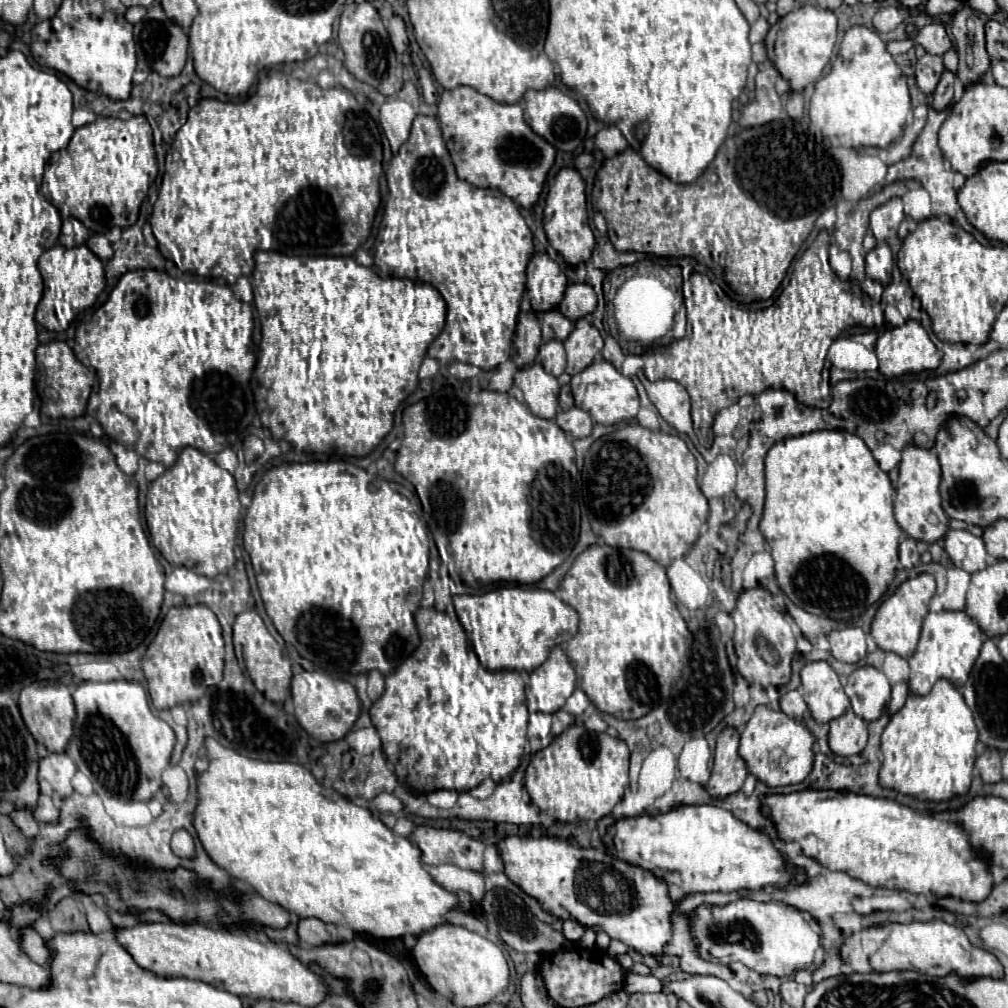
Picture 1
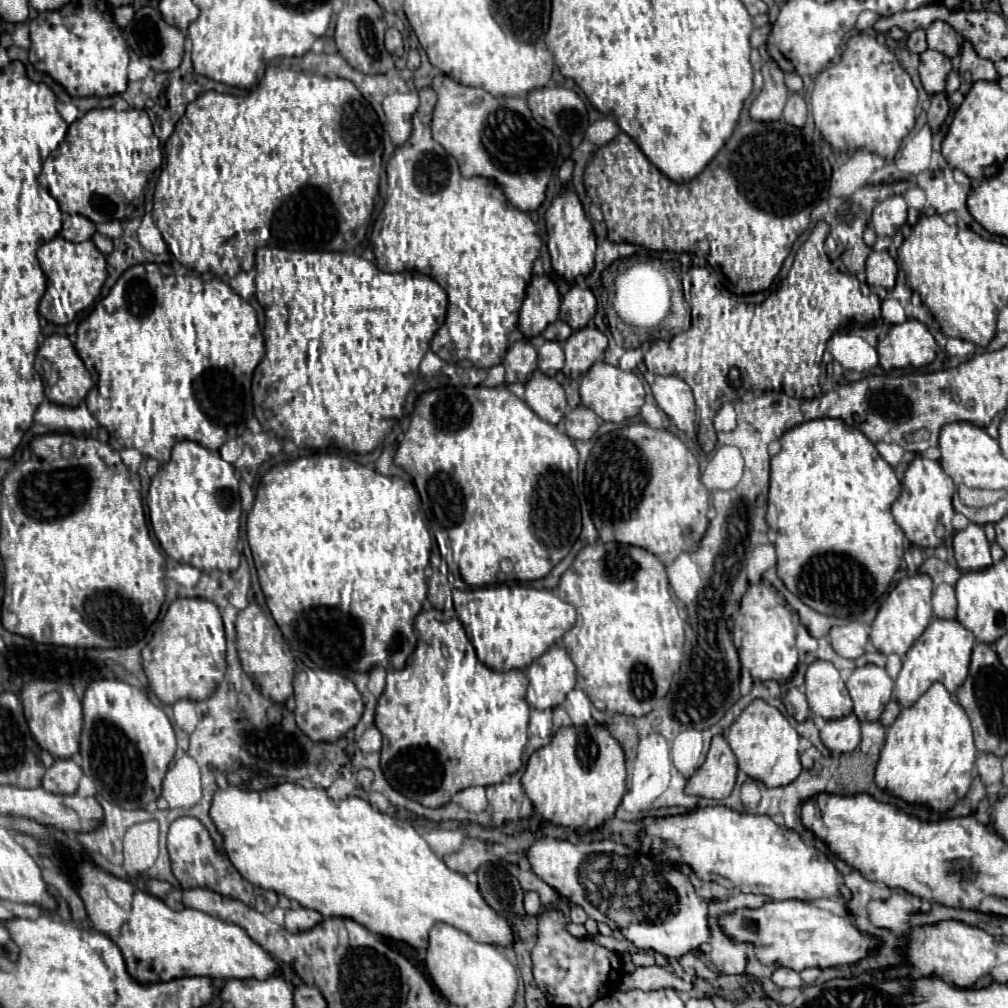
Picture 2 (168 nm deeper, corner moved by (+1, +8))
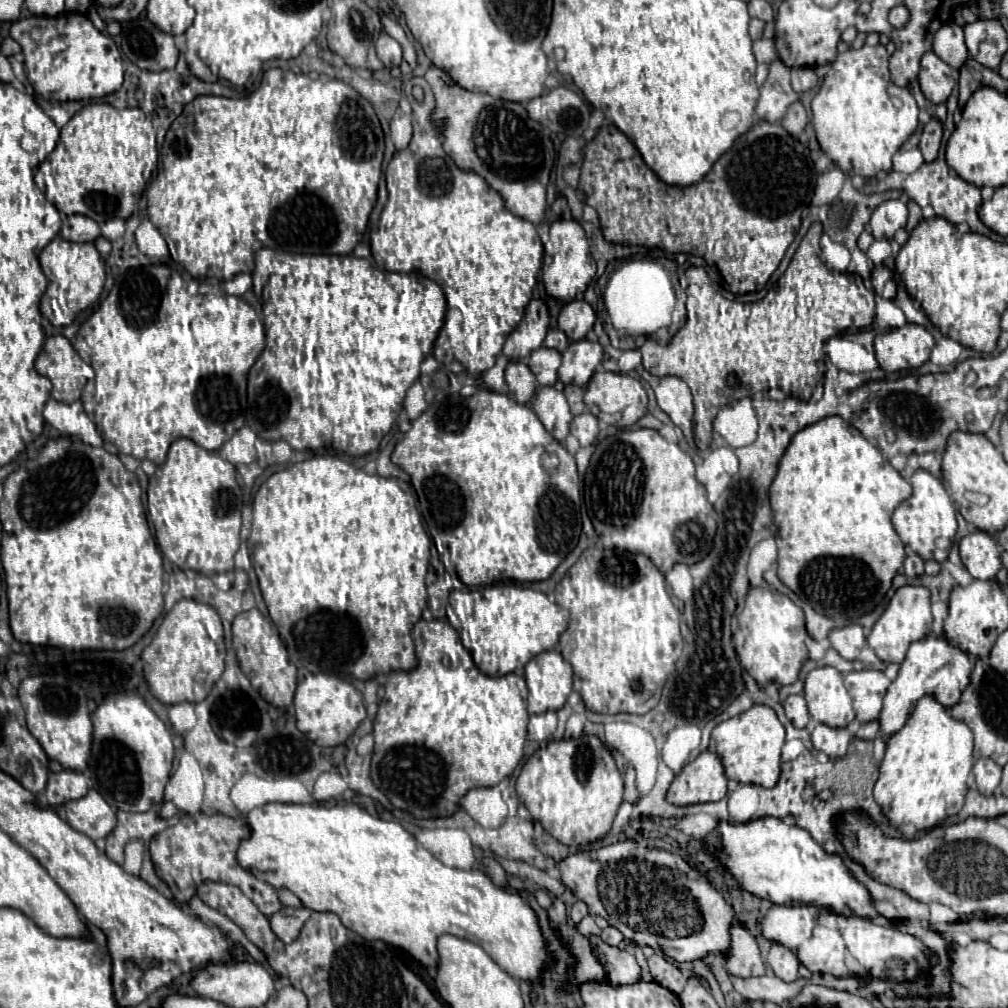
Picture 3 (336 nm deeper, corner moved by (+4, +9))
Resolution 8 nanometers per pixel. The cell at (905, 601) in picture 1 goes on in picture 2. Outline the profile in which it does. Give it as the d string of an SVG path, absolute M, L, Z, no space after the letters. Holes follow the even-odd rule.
M918 573L912 577L900 579L898 585L888 593L886 601L878 609L876 619L872 621L872 631L870 631L870 641L880 653L884 655L896 653L902 657L912 647L912 643L922 635L922 631L932 619L932 603L930 603L932 589L934 589L934 583L930 575Z

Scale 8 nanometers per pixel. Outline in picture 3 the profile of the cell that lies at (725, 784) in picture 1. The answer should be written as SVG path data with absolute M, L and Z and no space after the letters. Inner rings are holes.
M713 750L701 752L671 782L667 802L675 806L717 802L727 796L727 778L719 756Z

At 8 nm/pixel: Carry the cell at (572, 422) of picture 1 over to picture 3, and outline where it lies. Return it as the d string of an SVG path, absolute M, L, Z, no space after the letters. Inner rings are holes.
M589 412L575 416L573 422L571 422L571 434L579 440L581 446L593 444L595 438L597 438L597 434L599 434L597 418L593 414L589 414Z

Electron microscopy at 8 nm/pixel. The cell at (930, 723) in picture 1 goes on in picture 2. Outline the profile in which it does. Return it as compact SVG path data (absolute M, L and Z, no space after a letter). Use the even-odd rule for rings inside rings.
M938 681L912 707L902 707L896 721L888 727L888 737L876 765L876 783L880 789L908 803L928 803L936 811L946 811L968 793L972 783L970 773L972 773L974 761L976 761L976 747L972 739L968 713L954 699L954 695L946 691L946 687Z

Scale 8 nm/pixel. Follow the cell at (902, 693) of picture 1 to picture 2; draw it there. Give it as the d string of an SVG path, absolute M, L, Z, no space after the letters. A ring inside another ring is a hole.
M892 699L888 705L886 705L886 709L884 709L884 713L882 713L882 725L890 725L896 717L898 717L898 713L900 713L900 705L898 705L898 701L896 699Z

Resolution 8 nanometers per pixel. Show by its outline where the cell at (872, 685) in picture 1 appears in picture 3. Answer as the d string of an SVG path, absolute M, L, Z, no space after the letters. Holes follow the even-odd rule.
M861 670L845 674L845 688L853 700L857 720L861 724L877 720L883 708L883 696L891 680L879 670Z

